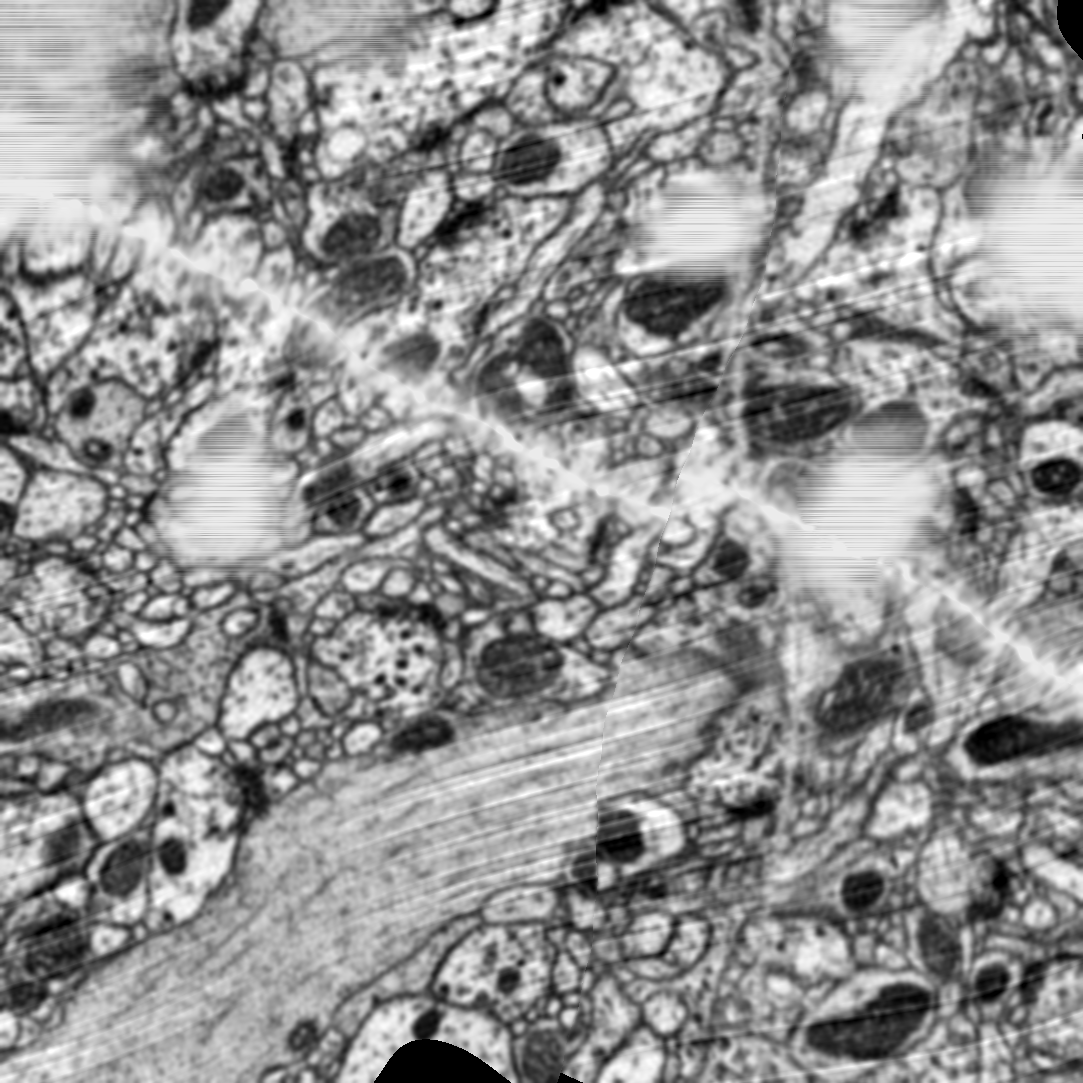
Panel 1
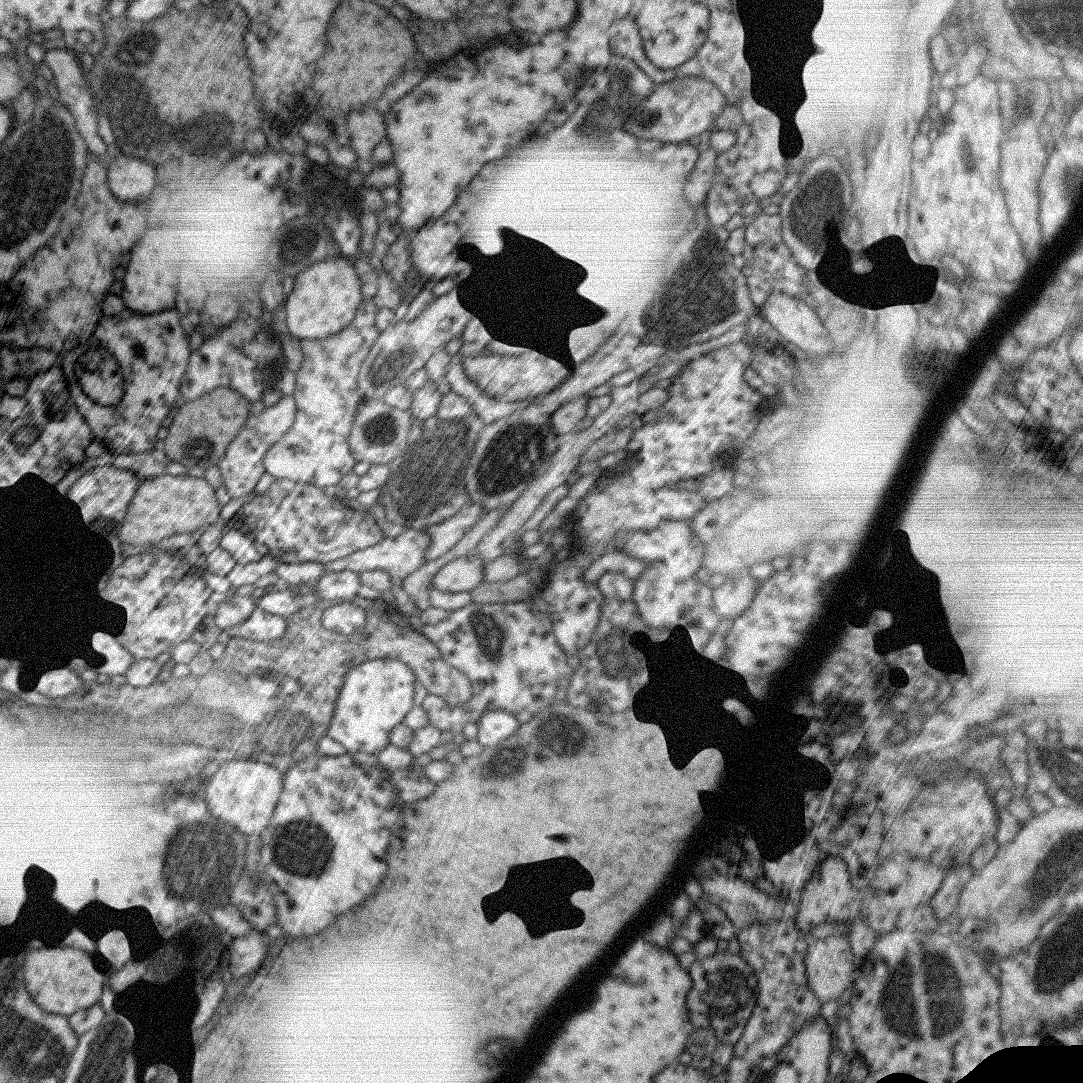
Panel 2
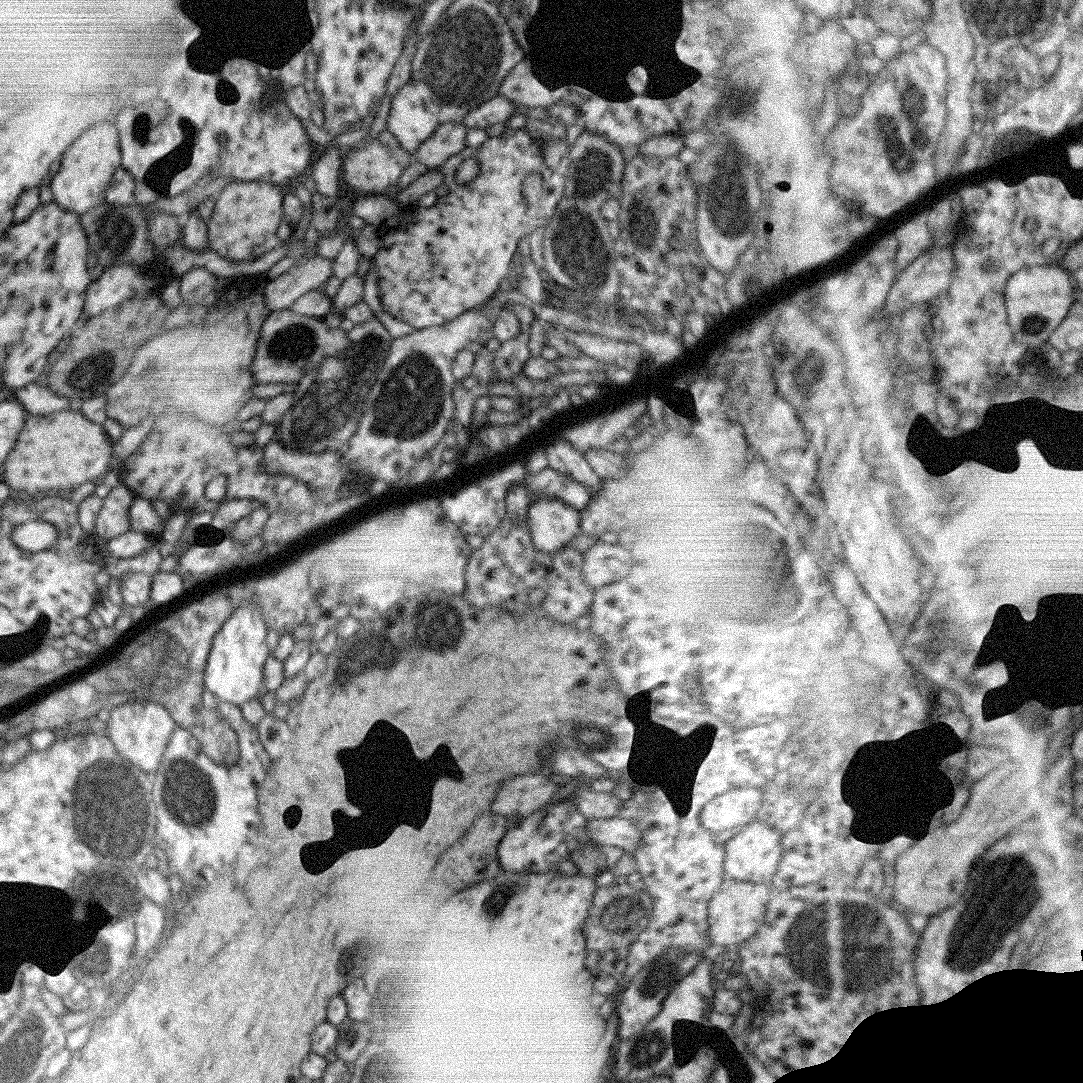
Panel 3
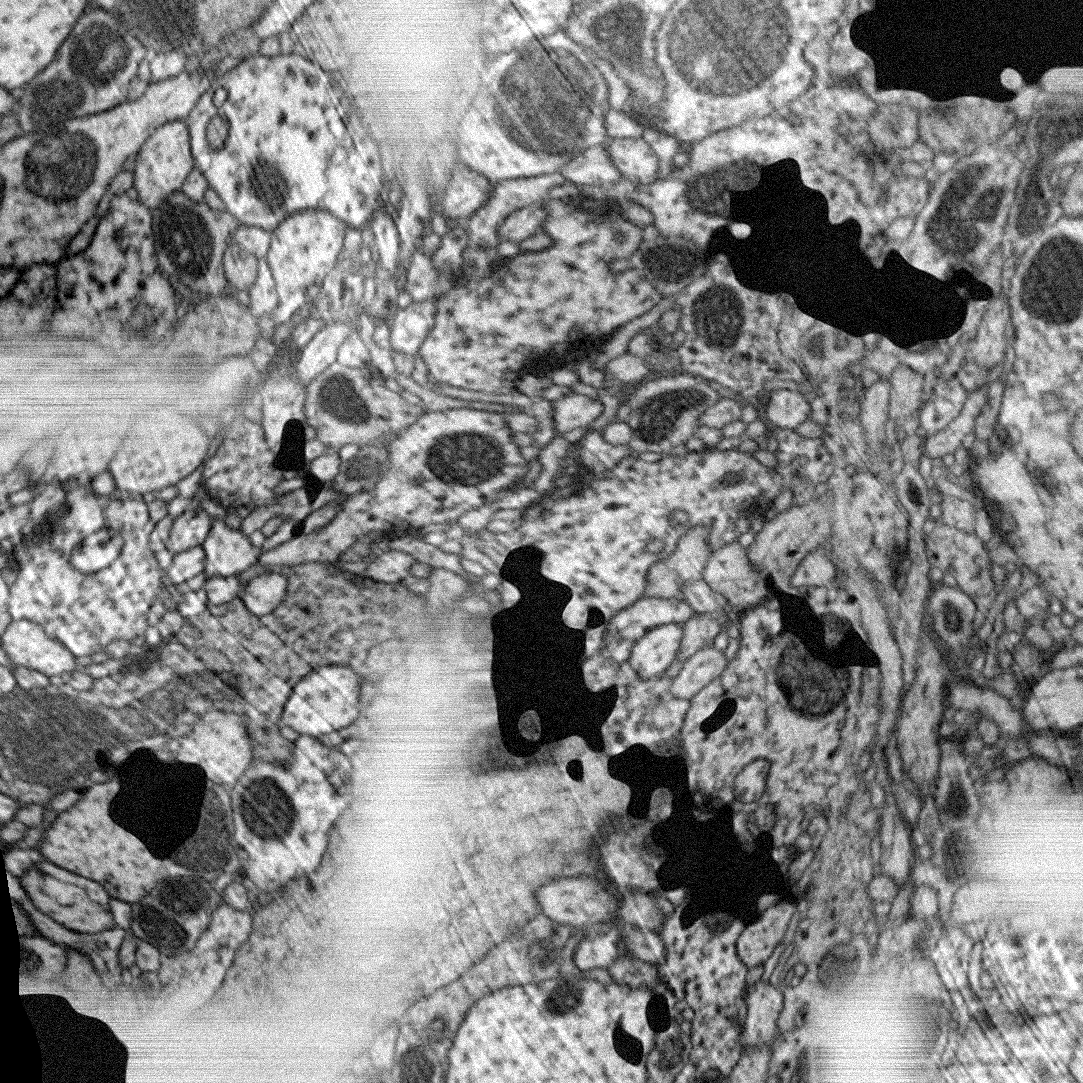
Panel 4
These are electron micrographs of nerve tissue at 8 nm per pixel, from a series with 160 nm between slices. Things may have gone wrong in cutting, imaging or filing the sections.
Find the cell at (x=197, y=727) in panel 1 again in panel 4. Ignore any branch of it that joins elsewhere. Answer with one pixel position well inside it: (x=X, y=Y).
(x=219, y=661)

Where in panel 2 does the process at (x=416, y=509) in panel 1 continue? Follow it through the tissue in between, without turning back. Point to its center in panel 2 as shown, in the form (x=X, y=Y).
(x=444, y=536)

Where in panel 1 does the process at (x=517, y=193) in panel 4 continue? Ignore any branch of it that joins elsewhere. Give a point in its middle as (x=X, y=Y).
(x=478, y=149)

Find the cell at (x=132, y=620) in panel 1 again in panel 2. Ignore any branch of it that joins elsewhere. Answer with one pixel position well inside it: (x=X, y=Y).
(x=263, y=627)

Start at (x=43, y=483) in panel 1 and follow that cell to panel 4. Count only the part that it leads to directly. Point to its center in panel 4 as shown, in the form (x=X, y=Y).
(x=157, y=449)

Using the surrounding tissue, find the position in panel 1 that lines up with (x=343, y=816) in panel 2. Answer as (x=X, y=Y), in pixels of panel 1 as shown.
(x=214, y=816)

